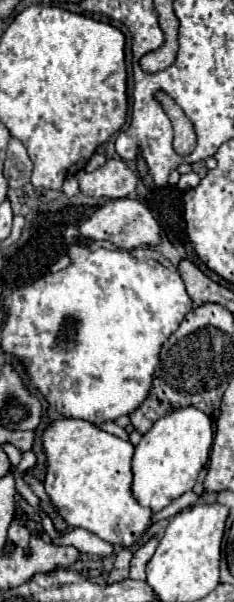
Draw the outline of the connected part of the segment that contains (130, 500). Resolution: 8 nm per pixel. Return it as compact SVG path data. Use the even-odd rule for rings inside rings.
M72 418L52 422L50 428L44 430L42 438L44 438L46 466L48 466L44 488L50 500L54 502L54 506L58 508L60 516L64 516L72 528L86 528L110 544L118 544L124 548L136 548L142 542L148 528L152 526L154 510L138 504L138 500L132 494L130 464L134 456L134 446L128 440L122 440L118 436L112 436L96 428L92 422L72 420Z

